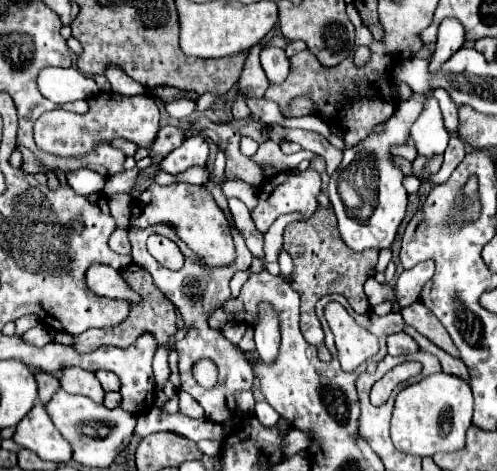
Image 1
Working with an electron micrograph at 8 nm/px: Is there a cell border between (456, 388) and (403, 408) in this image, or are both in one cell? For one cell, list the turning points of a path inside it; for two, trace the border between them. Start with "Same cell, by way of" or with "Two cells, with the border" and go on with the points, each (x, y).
Same cell, by way of (429, 394)

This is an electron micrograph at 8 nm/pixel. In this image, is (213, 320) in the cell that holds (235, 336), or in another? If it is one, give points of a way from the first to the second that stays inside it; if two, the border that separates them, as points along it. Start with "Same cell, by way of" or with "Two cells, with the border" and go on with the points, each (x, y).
Two cells, with the border (221, 330), (224, 328), (224, 325), (226, 325), (226, 323), (229, 323), (234, 319)

